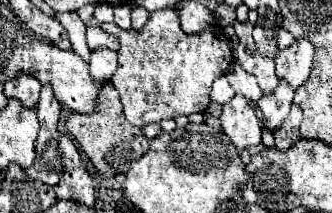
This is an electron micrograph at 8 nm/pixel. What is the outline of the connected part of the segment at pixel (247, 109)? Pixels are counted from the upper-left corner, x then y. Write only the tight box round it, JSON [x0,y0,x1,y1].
[221,94,261,154]

